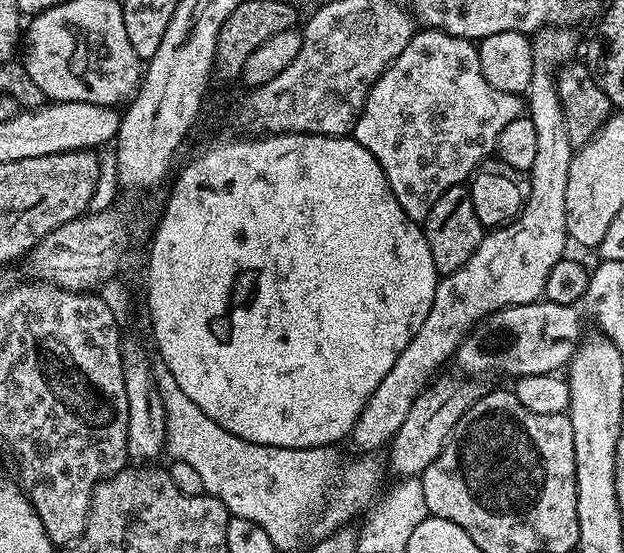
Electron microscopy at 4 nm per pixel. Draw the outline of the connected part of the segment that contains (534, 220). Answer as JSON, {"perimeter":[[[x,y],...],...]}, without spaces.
{"perimeter":[[[552,26],[533,36],[531,53],[535,69],[531,87],[525,93],[525,108],[537,133],[537,154],[529,173],[531,189],[525,206],[511,223],[488,231],[465,266],[446,273],[440,279],[433,294],[433,306],[429,306],[429,314],[425,314],[421,330],[417,330],[409,346],[401,350],[401,358],[393,362],[393,370],[381,378],[381,386],[373,390],[355,427],[351,429],[350,443],[364,448],[367,451],[364,453],[375,454],[371,452],[390,443],[397,430],[401,430],[401,422],[405,422],[409,406],[413,406],[415,399],[428,387],[431,374],[454,357],[463,339],[475,331],[476,324],[502,308],[536,303],[543,296],[549,270],[564,259],[566,252],[563,251],[569,245],[565,226],[565,186],[569,183],[569,162],[573,149],[569,142],[569,130],[565,130],[555,73],[574,57],[571,55],[575,52],[575,40],[567,32],[570,31],[566,27]]]}

